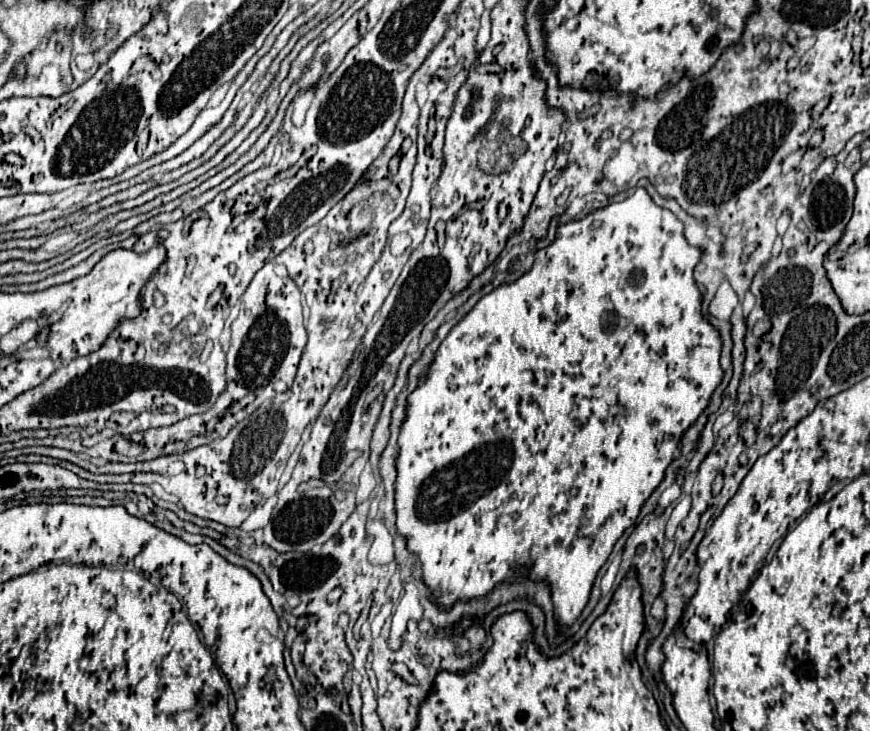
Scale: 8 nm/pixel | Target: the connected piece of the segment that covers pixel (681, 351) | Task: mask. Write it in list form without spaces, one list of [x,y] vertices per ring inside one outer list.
[[[637,188],[629,198],[561,226],[555,242],[535,254],[535,264],[529,272],[483,296],[441,342],[427,380],[421,380],[419,388],[409,396],[409,418],[399,434],[395,480],[397,532],[407,538],[407,548],[417,556],[425,584],[441,592],[435,600],[437,604],[451,608],[455,600],[485,596],[499,580],[511,578],[519,564],[531,564],[531,578],[547,580],[551,586],[557,622],[571,624],[581,614],[597,570],[605,564],[625,528],[635,522],[643,502],[663,480],[683,432],[705,410],[713,390],[721,382],[721,336],[703,318],[701,292],[693,280],[693,268],[699,258],[701,250],[687,244],[683,224],[673,212],[655,206],[647,192]]]

